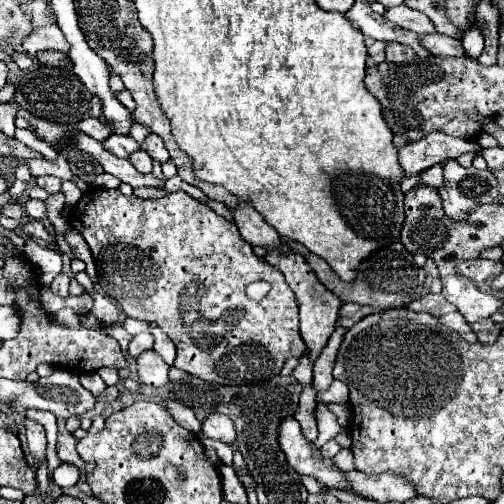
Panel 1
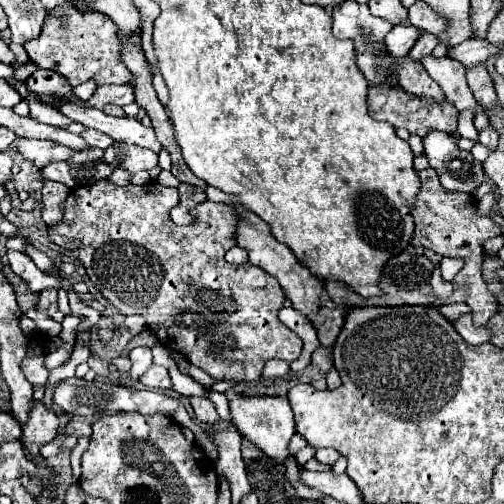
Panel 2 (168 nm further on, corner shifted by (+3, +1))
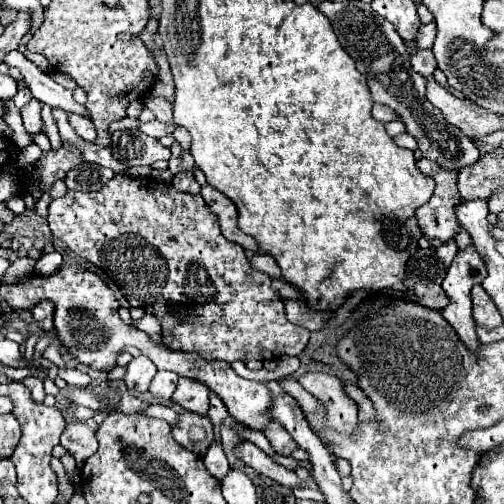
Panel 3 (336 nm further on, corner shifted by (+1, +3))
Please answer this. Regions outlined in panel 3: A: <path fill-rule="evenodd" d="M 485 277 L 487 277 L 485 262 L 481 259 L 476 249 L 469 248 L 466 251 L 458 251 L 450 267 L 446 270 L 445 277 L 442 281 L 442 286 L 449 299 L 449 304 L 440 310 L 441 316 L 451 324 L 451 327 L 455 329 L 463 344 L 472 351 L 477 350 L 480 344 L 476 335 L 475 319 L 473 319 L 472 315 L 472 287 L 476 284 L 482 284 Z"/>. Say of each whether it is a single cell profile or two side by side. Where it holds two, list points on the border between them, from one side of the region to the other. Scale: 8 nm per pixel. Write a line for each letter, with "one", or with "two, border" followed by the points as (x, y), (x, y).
A: one

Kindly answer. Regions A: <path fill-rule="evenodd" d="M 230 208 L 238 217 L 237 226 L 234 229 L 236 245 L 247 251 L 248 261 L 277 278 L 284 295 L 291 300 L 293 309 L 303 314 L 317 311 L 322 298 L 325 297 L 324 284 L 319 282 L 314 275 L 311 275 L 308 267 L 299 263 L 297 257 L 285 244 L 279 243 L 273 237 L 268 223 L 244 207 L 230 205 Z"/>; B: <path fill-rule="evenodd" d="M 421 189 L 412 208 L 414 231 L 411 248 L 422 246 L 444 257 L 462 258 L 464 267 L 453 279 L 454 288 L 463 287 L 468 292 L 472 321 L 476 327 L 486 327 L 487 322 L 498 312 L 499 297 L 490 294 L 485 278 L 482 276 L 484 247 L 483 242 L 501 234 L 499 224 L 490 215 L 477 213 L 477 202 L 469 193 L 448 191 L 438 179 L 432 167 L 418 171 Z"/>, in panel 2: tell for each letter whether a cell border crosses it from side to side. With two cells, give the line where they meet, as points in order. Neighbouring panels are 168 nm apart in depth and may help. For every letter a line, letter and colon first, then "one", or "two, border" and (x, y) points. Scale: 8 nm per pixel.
A: one
B: one

